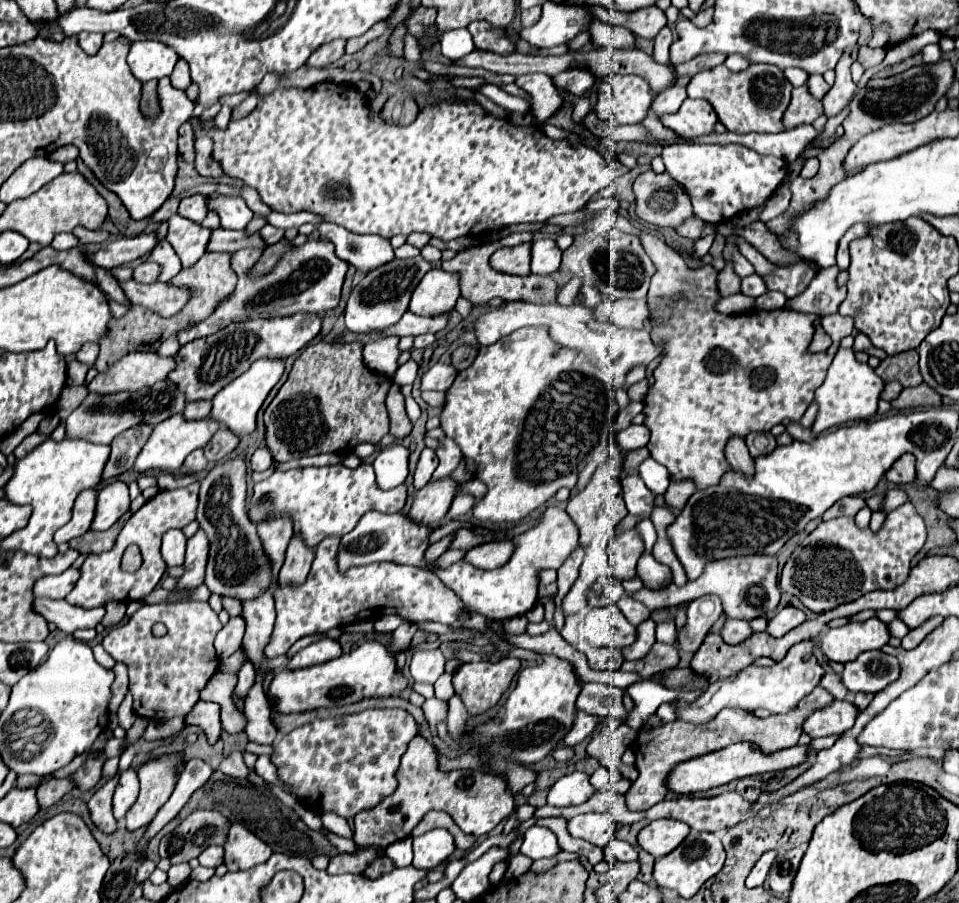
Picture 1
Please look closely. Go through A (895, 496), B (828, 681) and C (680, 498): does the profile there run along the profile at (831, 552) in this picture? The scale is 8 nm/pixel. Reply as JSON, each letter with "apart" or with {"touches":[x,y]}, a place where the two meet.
{"A":{"touches":[898,506]},"B":"apart","C":"apart"}

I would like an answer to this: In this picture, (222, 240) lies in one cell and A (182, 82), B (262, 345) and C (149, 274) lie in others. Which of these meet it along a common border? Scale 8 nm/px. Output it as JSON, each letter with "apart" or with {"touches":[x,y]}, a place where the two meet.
{"A":"apart","B":"apart","C":"apart"}

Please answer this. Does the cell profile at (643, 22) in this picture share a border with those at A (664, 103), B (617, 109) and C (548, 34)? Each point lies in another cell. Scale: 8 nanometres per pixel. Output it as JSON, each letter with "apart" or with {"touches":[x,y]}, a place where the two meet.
{"A":"apart","B":"apart","C":{"touches":[593,14]}}

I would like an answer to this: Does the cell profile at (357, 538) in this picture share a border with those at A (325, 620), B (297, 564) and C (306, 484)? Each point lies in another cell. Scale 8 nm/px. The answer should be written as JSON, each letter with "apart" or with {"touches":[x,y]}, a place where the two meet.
{"A":{"touches":[372,562]},"B":"apart","C":{"touches":[367,513]}}

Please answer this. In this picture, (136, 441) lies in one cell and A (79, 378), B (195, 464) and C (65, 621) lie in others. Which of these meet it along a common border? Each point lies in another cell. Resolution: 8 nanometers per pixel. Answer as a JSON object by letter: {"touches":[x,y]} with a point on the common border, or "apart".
{"A":"apart","B":"apart","C":"apart"}

